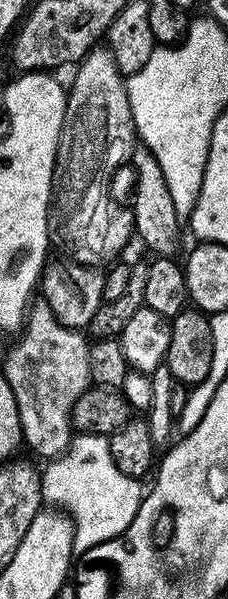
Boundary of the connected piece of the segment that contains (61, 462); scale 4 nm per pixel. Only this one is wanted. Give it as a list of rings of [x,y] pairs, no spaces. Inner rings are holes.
[[[81,433],[63,455],[47,464],[46,470],[41,473],[41,499],[71,516],[75,530],[75,553],[83,554],[102,542],[121,536],[129,528],[140,509],[144,488],[114,466],[107,439]]]

